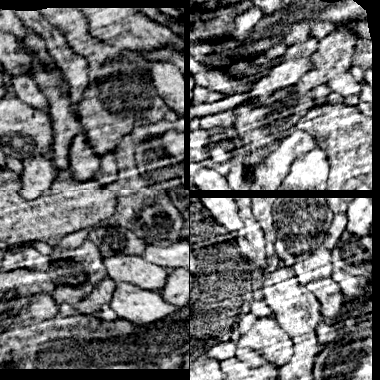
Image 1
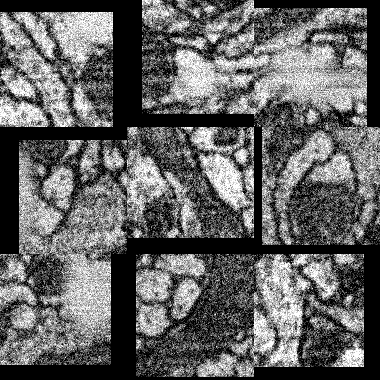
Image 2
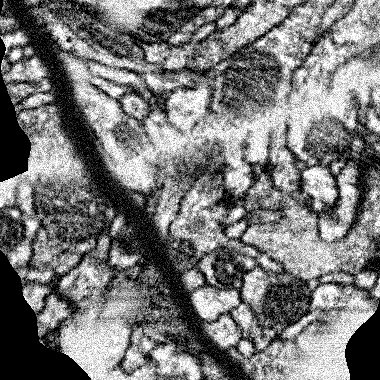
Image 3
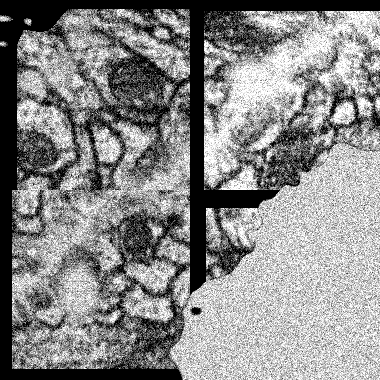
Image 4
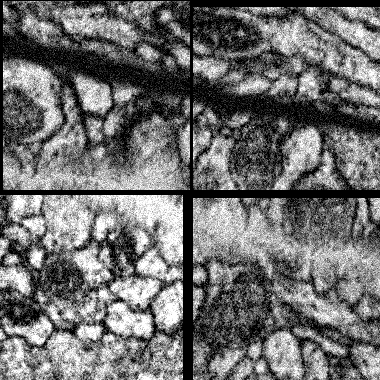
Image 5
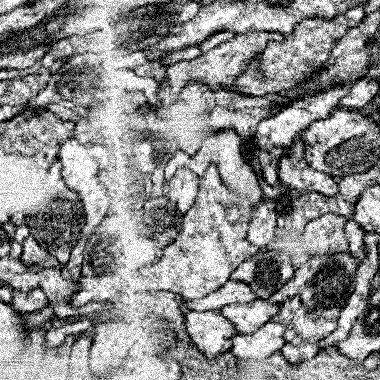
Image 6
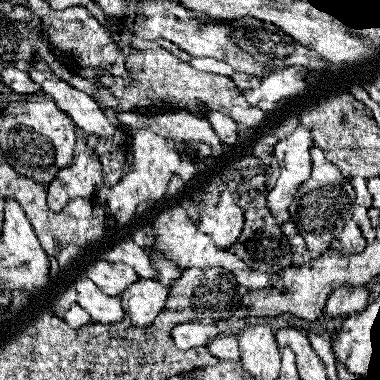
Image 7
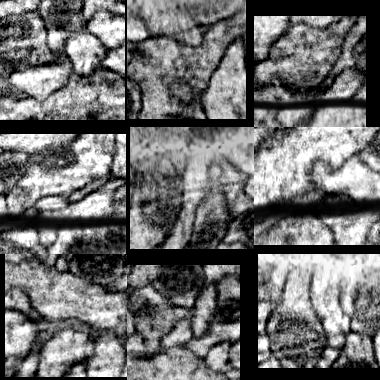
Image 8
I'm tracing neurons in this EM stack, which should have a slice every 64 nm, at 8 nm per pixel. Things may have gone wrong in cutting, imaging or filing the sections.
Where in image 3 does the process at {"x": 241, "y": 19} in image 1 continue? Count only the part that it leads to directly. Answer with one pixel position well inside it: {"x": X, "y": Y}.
{"x": 256, "y": 20}

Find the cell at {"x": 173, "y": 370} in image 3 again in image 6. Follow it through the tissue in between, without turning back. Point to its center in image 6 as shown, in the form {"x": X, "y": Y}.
{"x": 164, "y": 371}

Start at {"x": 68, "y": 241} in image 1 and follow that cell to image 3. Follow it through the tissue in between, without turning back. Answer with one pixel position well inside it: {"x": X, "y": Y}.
{"x": 194, "y": 232}

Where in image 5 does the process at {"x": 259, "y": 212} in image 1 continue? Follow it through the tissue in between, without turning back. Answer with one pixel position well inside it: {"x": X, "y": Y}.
{"x": 302, "y": 152}

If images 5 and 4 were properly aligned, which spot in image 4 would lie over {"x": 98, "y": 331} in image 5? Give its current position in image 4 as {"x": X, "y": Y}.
{"x": 112, "y": 317}

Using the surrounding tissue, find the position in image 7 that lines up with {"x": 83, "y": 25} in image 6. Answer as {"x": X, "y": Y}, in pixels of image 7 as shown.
{"x": 325, "y": 60}

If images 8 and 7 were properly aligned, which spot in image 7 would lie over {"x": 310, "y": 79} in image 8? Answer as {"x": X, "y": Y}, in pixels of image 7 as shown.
{"x": 69, "y": 60}

